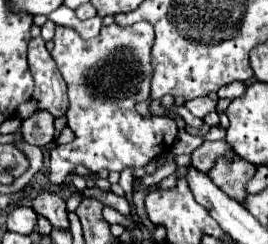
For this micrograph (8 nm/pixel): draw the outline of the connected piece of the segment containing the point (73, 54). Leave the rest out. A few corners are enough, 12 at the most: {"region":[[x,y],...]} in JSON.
{"region":[[150,22],[92,40],[56,26],[70,144],[50,182],[146,166],[170,152],[172,118],[144,120]]}

